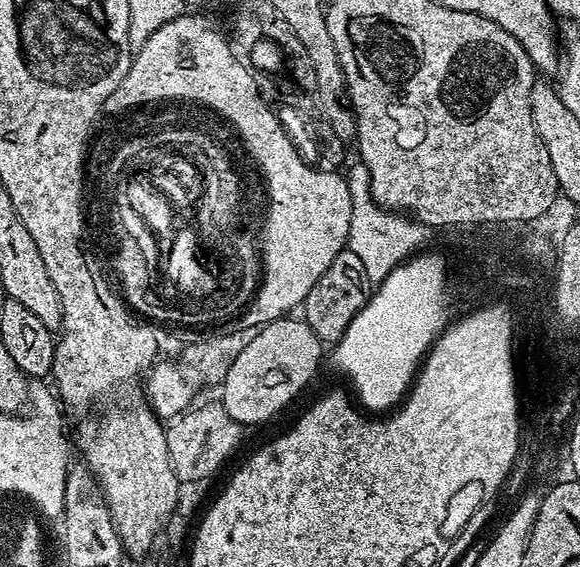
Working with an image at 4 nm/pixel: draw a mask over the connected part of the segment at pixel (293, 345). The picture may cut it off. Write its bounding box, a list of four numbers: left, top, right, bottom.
[223,316,323,424]

